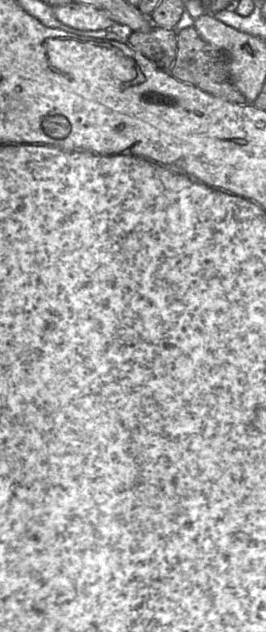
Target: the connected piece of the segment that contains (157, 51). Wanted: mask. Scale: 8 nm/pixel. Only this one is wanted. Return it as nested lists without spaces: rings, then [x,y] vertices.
[[[153,26],[147,31],[127,34],[127,43],[158,68],[170,72],[177,53],[177,31]]]

